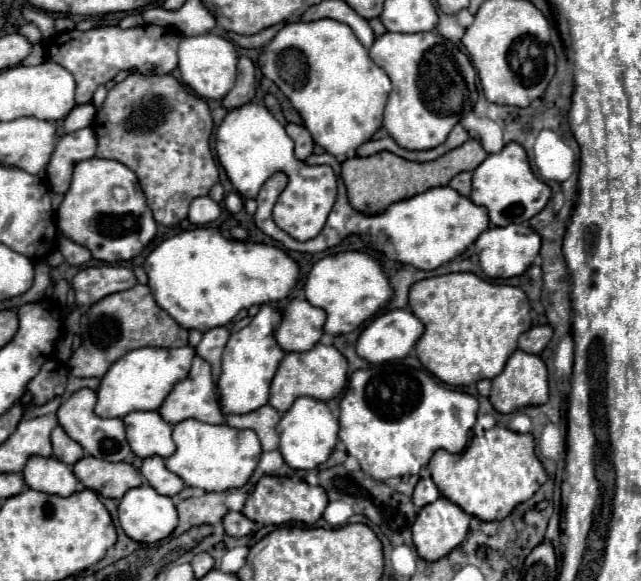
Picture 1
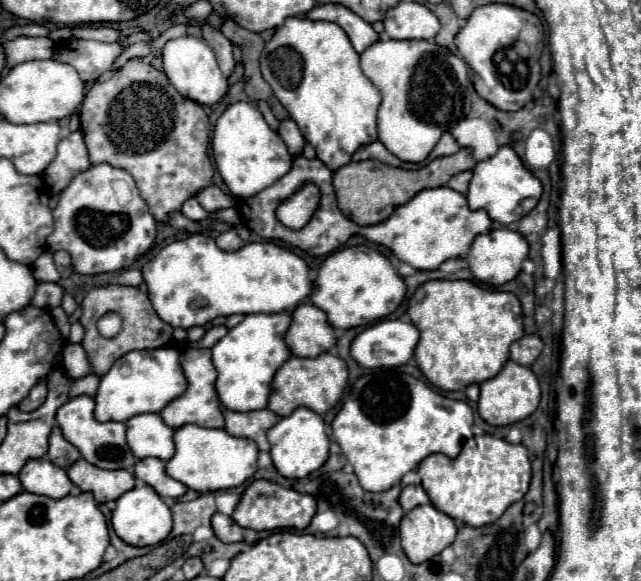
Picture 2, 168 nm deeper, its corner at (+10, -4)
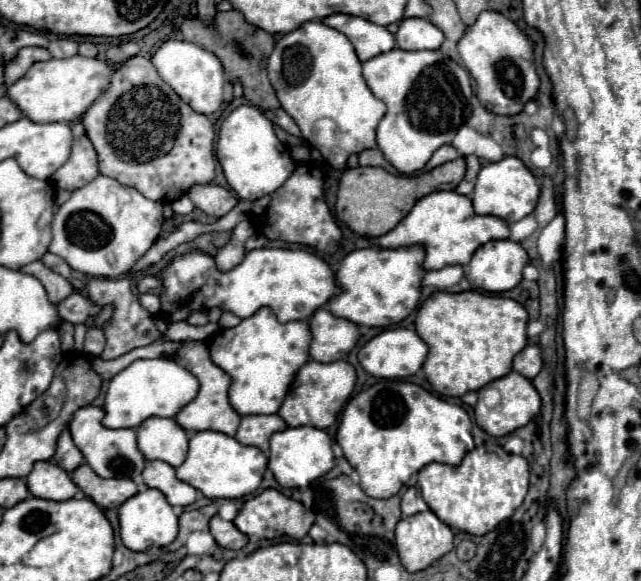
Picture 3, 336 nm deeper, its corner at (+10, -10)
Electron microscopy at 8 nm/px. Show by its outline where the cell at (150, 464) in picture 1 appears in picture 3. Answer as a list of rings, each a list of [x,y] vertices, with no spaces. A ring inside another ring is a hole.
[[[148,461],[142,477],[148,487],[160,489],[170,505],[186,507],[196,501],[198,491],[192,485],[180,481],[176,477],[176,469],[164,461]]]

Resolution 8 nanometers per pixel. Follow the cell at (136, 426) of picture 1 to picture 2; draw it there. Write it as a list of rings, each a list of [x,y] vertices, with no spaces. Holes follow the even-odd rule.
[[[158,413],[134,415],[126,421],[126,427],[126,441],[136,459],[156,457],[168,461],[174,455],[174,429],[168,429]]]

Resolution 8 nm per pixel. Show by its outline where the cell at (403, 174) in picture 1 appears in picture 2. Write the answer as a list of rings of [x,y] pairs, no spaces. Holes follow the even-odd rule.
[[[460,149],[454,155],[448,157],[438,157],[432,163],[428,163],[422,169],[416,171],[406,171],[398,167],[390,167],[382,161],[370,159],[370,161],[358,161],[358,163],[348,163],[334,171],[334,191],[338,197],[340,211],[352,219],[358,225],[376,225],[382,223],[384,219],[390,217],[390,213],[410,201],[418,191],[430,189],[430,187],[442,187],[450,181],[452,175],[468,171],[476,165],[474,157],[470,155],[468,149]]]

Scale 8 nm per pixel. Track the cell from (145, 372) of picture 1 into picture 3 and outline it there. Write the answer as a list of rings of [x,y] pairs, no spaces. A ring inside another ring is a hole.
[[[138,359],[110,379],[104,405],[104,427],[126,429],[138,427],[148,417],[174,417],[180,407],[188,405],[198,395],[198,389],[198,379],[188,369],[180,367],[174,359]]]

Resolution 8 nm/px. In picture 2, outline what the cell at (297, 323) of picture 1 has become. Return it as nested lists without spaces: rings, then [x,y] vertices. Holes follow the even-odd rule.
[[[302,303],[292,311],[292,323],[284,341],[296,357],[318,357],[334,347],[336,335],[322,309],[316,309],[312,303]]]

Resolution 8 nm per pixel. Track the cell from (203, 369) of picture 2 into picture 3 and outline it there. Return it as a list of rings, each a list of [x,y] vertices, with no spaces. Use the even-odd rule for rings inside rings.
[[[186,339],[186,341],[182,341],[180,349],[174,353],[172,359],[176,363],[180,363],[182,367],[186,367],[188,371],[192,371],[200,381],[198,397],[192,403],[188,403],[184,409],[180,409],[180,413],[176,415],[176,421],[180,423],[180,427],[184,427],[186,431],[192,431],[192,433],[210,429],[210,431],[220,431],[226,435],[236,435],[242,417],[232,409],[232,405],[228,401],[228,387],[230,387],[232,379],[226,371],[222,371],[218,365],[212,363],[210,353],[208,353],[208,345],[204,341]]]

